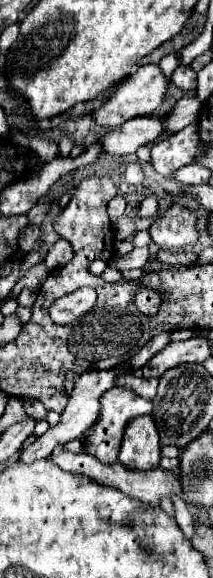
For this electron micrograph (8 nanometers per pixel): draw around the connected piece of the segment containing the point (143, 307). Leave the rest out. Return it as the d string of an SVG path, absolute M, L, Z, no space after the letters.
M138 287L134 293L134 303L140 313L148 315L148 319L154 319L160 307L160 295L150 287Z

